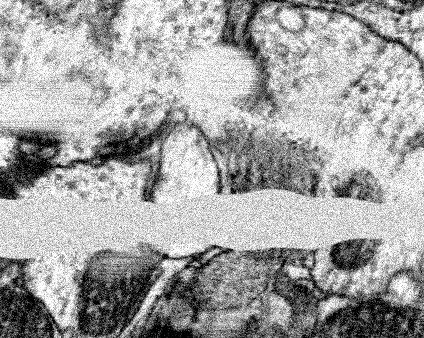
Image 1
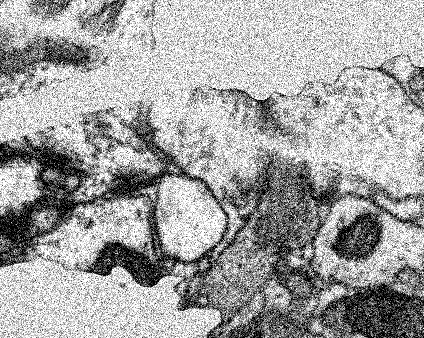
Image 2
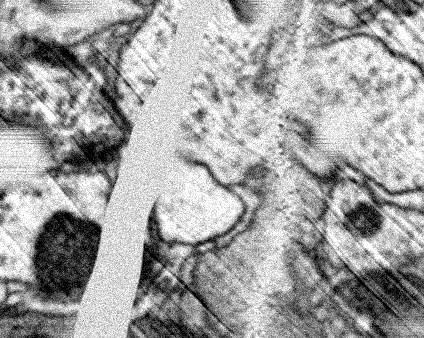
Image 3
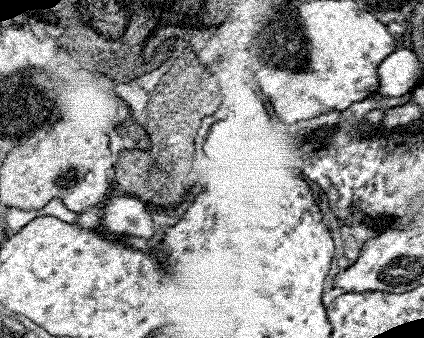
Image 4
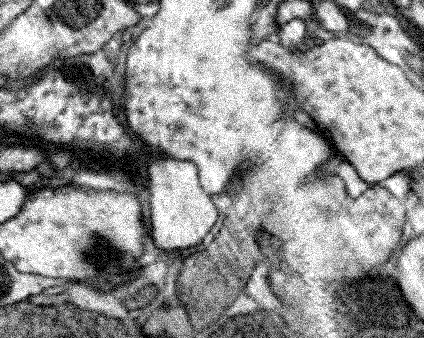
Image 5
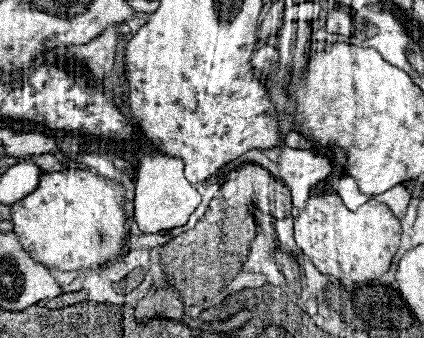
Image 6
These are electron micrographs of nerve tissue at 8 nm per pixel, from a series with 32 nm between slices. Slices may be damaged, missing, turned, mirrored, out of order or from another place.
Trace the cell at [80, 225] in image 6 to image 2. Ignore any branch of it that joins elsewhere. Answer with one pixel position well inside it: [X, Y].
[100, 260]

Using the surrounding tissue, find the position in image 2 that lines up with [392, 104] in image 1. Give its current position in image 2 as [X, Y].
[388, 131]

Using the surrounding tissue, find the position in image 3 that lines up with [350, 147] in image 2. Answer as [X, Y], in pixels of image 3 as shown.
[373, 143]

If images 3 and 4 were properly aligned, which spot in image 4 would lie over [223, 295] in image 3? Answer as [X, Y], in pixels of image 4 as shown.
[183, 76]

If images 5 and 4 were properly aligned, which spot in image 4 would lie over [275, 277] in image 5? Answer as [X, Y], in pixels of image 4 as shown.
[123, 114]

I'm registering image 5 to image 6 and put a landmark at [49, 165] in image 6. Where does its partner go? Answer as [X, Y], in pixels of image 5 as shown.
[35, 185]

